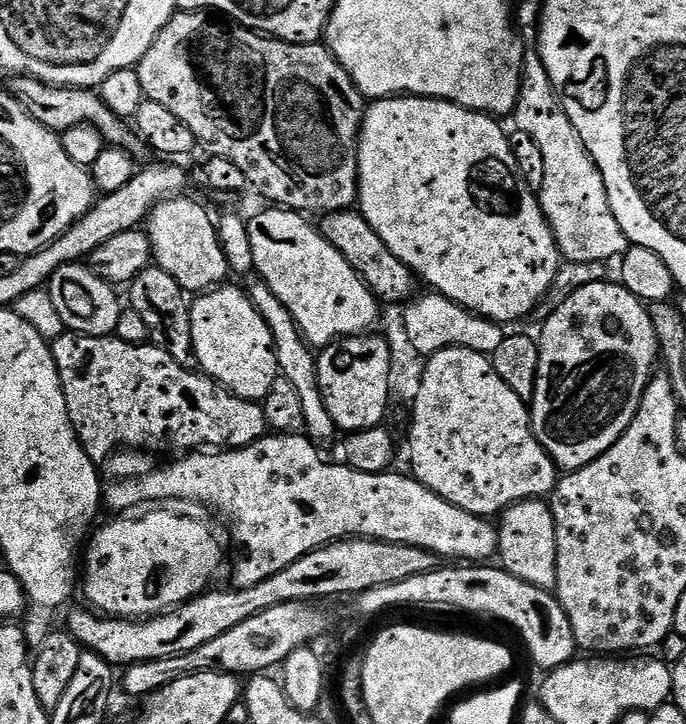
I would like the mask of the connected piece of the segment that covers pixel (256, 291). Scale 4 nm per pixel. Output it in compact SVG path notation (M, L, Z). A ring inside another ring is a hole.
M259 278L253 280L252 285L247 285L247 294L254 302L254 306L262 314L262 318L266 318L270 326L283 379L289 380L298 390L298 398L302 398L302 406L304 407L303 423L305 425L320 424L320 428L324 428L324 432L328 432L328 417L332 414L325 401L324 393L320 390L320 383L316 380L317 357L314 356L311 360L308 360L308 356L313 353L313 349L311 347L300 348L301 340L296 340L296 334L300 331L300 326L298 324L292 328L297 323L296 319L293 317L288 320L288 316L284 316L284 312L288 309L287 305L280 308L282 301L276 304L279 298L270 290L270 286Z

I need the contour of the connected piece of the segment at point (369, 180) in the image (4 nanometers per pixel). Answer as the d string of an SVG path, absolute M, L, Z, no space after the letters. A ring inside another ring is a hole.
M386 96L383 100L372 100L367 105L364 121L360 127L360 145L358 146L358 211L366 217L370 227L394 250L408 248L413 244L424 252L436 256L436 268L428 268L424 276L433 284L431 286L437 293L459 302L463 307L475 311L479 316L489 317L502 326L511 325L513 322L523 321L524 316L532 312L547 297L548 291L556 277L560 275L562 257L560 247L556 244L556 236L544 211L540 205L539 195L531 188L531 183L522 182L520 167L516 156L512 153L512 141L509 133L503 132L491 115L482 112L472 112L463 108L452 100L433 100L431 96Z

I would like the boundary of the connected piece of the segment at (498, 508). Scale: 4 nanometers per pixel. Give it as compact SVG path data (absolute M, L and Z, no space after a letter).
M451 347L427 357L421 388L410 406L412 429L408 432L408 448L412 451L411 475L444 500L476 516L492 518L520 500L548 498L555 493L558 468L534 434L529 405L525 397L517 394L500 377L487 355L468 348Z

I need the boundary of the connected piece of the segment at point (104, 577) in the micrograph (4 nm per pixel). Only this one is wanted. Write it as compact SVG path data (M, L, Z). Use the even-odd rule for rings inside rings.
M168 506L153 508L156 509L145 516L136 516L133 520L112 520L105 528L97 527L91 533L86 544L88 569L82 572L82 588L84 584L84 596L95 611L121 618L147 618L178 608L213 587L212 579L219 574L224 551L228 548L226 536L224 541L223 534L214 525L196 516L171 512Z

